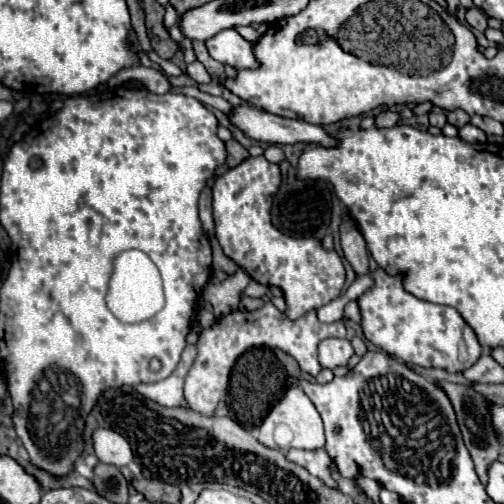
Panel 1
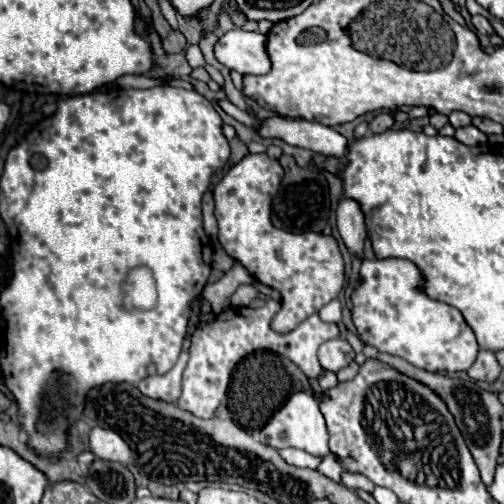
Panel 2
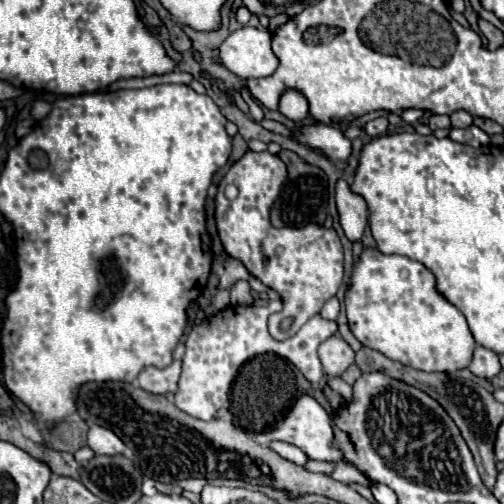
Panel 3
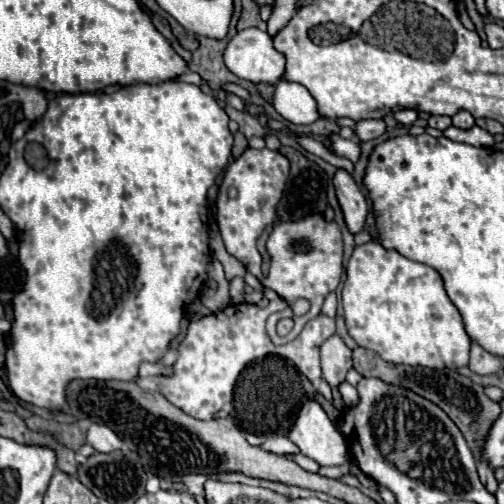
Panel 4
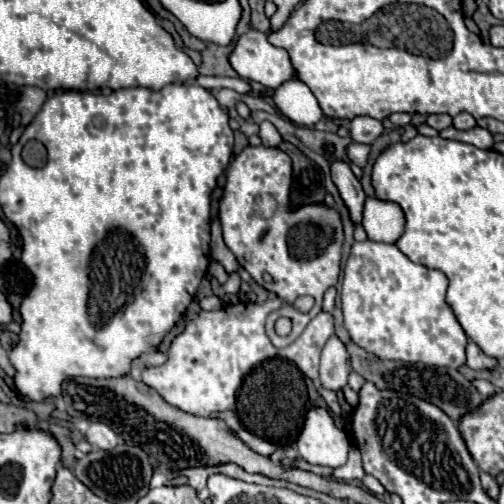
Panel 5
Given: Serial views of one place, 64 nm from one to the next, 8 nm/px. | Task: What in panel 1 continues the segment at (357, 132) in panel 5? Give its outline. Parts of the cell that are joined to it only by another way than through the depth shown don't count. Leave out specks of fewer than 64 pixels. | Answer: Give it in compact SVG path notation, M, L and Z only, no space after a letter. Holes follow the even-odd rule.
M382 110L376 116L376 126L378 128L388 128L388 126L396 126L396 122L400 120L400 114L394 110Z

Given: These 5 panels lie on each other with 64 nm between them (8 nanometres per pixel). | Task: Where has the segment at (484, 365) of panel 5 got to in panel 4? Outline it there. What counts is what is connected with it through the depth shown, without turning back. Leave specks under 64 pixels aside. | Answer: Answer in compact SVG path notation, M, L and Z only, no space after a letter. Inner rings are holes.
M472 344L470 364L468 364L468 366L470 366L472 372L486 376L486 374L496 374L502 364L500 364L500 358L498 358L498 356L486 352L486 350L484 350L482 346L478 346L478 344Z

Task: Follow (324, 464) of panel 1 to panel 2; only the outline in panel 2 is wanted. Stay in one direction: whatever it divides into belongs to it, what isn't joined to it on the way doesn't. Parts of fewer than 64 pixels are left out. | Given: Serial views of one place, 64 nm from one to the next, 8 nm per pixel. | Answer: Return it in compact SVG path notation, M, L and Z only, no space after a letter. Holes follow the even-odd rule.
M284 448L284 450L280 450L280 456L288 464L294 464L294 466L300 466L300 468L310 468L310 470L318 470L318 464L322 462L320 456L312 456L304 450L298 450L298 448Z

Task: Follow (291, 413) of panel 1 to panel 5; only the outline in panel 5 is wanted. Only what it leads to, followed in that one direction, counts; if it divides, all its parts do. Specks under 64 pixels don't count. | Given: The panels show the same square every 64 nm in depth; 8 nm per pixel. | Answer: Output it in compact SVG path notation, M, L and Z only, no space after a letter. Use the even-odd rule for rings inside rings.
M310 408L302 430L294 438L300 456L310 464L340 468L348 460L348 436L340 430L324 408Z

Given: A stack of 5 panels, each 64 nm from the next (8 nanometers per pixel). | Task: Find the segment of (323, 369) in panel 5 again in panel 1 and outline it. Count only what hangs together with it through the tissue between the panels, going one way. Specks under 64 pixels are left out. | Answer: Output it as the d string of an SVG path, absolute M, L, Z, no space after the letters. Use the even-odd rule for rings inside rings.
M328 338L322 340L318 346L318 360L322 368L330 368L330 370L334 370L336 366L344 366L352 354L354 354L352 344L350 340L344 338Z

